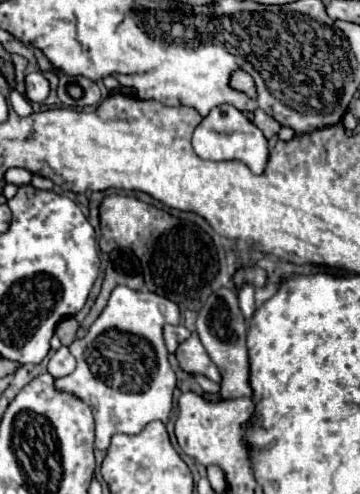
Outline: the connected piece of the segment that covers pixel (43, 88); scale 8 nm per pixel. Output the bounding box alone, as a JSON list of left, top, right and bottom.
[25,72,49,102]

